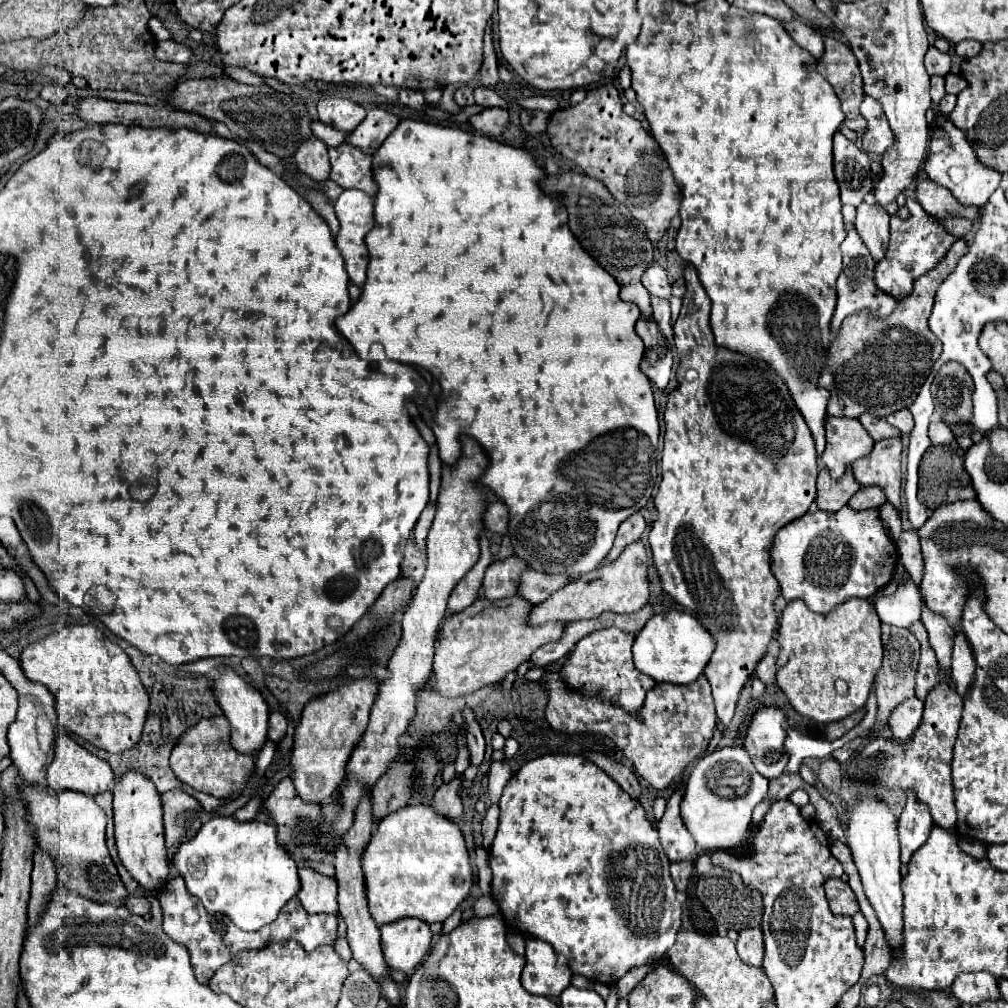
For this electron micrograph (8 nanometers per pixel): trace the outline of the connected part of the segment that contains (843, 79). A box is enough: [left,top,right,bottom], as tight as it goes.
[817,38,867,134]

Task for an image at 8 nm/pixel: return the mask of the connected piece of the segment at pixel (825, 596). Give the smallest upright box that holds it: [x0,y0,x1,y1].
[771,506,897,612]

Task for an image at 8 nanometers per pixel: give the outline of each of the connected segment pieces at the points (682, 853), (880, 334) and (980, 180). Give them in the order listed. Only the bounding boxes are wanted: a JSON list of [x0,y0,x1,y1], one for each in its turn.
[[657,788,695,862],[819,240,965,418],[925,110,1001,206]]

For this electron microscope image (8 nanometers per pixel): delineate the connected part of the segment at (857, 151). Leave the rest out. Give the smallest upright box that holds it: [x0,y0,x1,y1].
[833,132,873,206]

